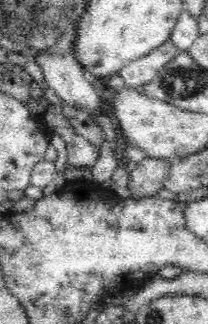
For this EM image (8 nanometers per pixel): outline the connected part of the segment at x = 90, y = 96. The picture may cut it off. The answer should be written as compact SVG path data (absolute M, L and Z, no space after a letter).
M46 49L30 57L42 69L42 75L56 95L66 104L84 102L90 106L98 105L99 97L94 86L88 83L88 75L70 53L46 54Z

